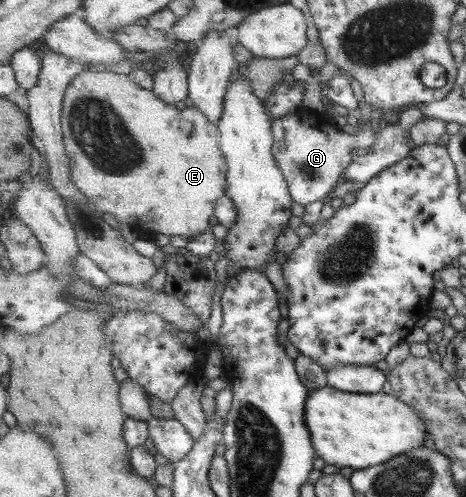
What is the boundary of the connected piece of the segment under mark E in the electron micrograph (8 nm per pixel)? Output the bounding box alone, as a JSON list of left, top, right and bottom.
[62,71,229,239]

